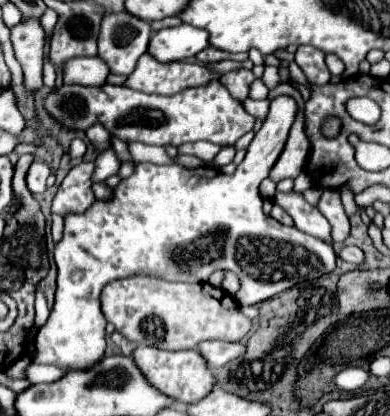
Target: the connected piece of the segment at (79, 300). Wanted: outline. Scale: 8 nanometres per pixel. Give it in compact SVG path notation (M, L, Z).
M276 96L270 104L270 114L248 146L246 158L238 164L232 176L210 166L184 168L178 164L138 164L136 172L122 180L110 202L96 200L94 208L78 216L66 216L64 236L56 244L54 258L58 266L56 302L48 322L36 334L36 364L54 364L68 370L86 370L96 364L106 350L104 328L106 318L100 312L100 290L110 282L126 276L148 274L172 282L206 282L208 276L222 268L238 274L242 288L234 296L240 306L260 304L302 280L316 280L334 270L334 250L328 242L300 232L296 226L278 224L262 210L258 194L260 182L270 174L288 140L290 126L298 114L298 104L292 96Z

